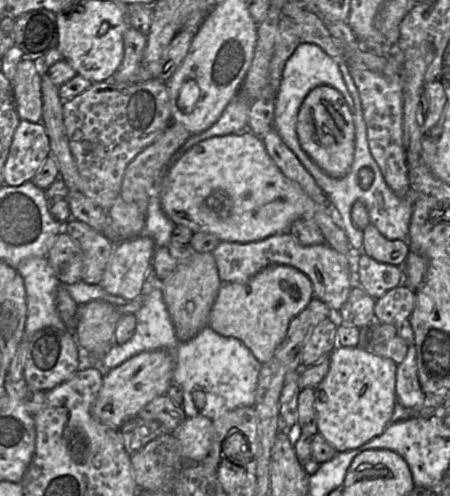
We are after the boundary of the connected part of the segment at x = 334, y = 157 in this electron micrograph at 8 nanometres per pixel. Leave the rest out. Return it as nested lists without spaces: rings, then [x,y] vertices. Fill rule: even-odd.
[[[320,85],[312,89],[303,100],[298,113],[297,134],[302,149],[330,177],[342,178],[350,171],[355,151],[355,125],[343,95],[335,88]]]

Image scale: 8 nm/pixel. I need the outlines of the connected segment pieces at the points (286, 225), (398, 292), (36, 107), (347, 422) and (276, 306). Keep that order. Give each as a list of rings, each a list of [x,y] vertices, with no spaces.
[[[250,131],[213,136],[192,146],[167,169],[161,184],[160,203],[163,212],[176,226],[185,226],[193,233],[212,234],[222,242],[260,241],[289,232],[291,224],[297,219],[311,219],[317,223],[327,245],[351,257],[352,248],[332,203],[330,208],[314,202],[297,182],[281,172],[269,156],[262,138]]]
[[[399,285],[376,300],[375,321],[391,324],[408,345],[414,344],[410,317],[415,308],[416,294],[407,285]]]
[[[22,58],[13,79],[16,110],[20,119],[42,122],[41,59]]]
[[[337,346],[329,354],[329,369],[315,388],[318,433],[337,451],[360,447],[391,423],[396,401],[397,364],[367,347]]]
[[[282,264],[270,265],[245,283],[223,283],[209,314],[208,327],[224,337],[240,340],[261,363],[268,362],[284,339],[289,323],[314,297],[309,278],[300,270]]]

